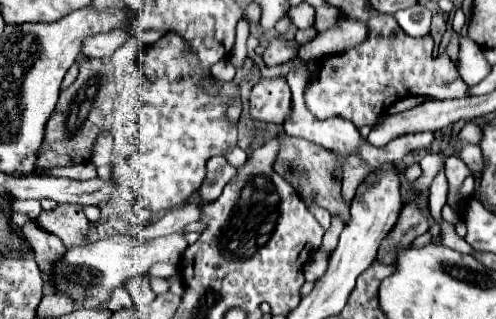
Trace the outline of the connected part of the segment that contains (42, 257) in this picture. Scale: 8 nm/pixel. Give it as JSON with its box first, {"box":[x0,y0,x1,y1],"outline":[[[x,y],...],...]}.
{"box":[22,220,66,286],"outline":[[[30,220],[28,224],[24,224],[22,232],[34,248],[34,258],[44,274],[44,284],[48,286],[48,266],[52,266],[52,262],[56,262],[56,258],[60,258],[60,254],[64,254],[66,248],[56,234],[40,228],[36,220]]]}

